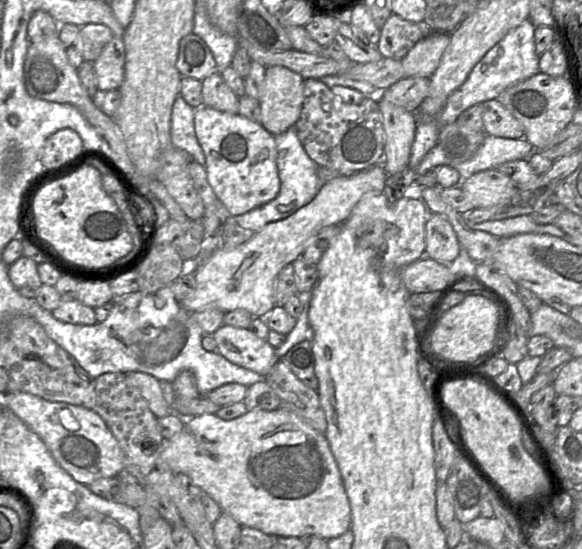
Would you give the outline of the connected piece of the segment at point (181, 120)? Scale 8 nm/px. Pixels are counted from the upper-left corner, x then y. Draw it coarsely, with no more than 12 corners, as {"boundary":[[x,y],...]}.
{"boundary":[[181,96],[171,113],[171,141],[205,167],[195,110]]}

